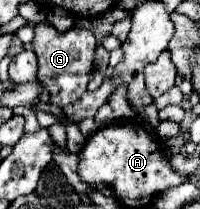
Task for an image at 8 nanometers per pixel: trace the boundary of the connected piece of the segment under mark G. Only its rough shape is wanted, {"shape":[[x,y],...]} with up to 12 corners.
{"shape":[[35,25],[39,83],[65,107],[87,91],[95,35]]}

